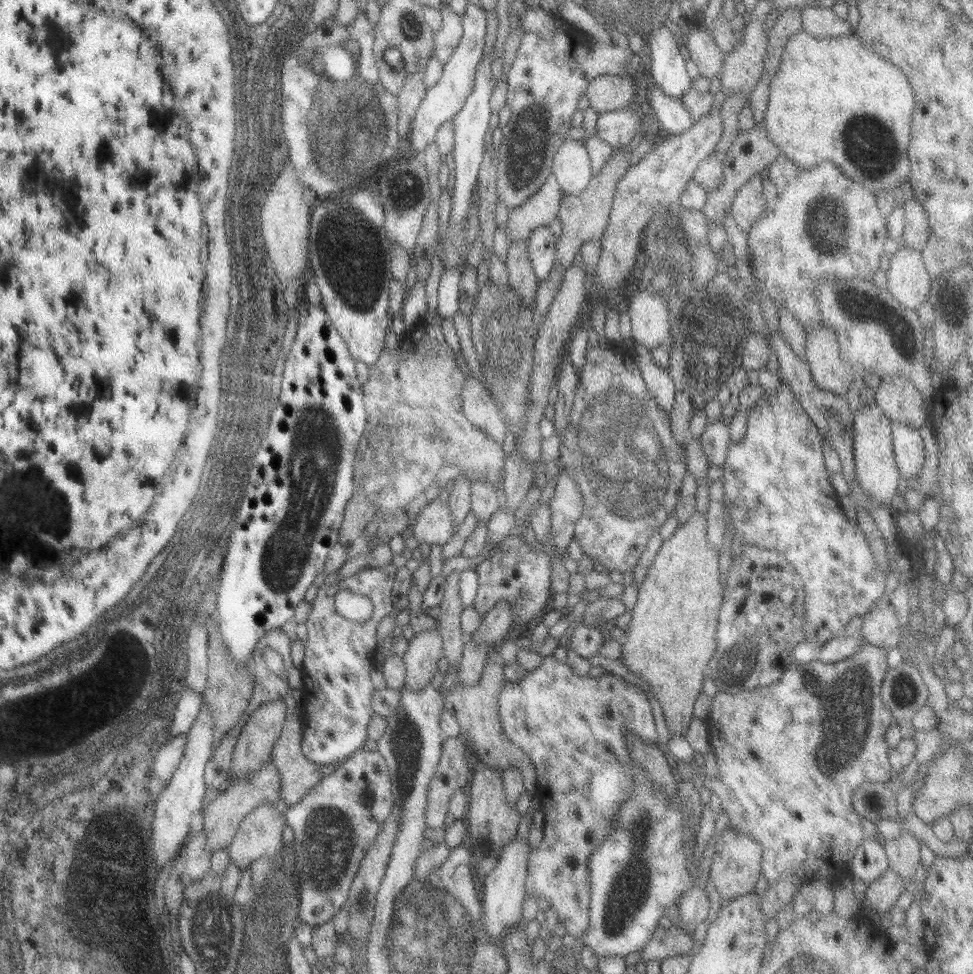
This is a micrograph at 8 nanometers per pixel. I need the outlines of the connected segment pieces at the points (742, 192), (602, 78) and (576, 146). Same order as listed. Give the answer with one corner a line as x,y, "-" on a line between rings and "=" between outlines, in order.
760,175
750,176
733,195
729,215
733,217
739,230
747,233
751,224
763,214
763,180
761,180
=
600,75
587,83
584,95
589,107
604,113
628,107
634,92
635,80
619,75
=
564,140
552,157
550,172
563,194
579,194
592,175
583,142

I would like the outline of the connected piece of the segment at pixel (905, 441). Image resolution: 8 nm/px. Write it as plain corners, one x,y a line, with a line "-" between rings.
891,423
891,444
898,476
914,479
925,458
923,440
917,428
903,423

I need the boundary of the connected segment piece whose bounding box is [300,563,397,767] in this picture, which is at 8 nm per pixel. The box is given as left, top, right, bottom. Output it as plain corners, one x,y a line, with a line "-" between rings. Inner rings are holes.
391,563
386,566
382,567
373,567
373,568
361,568
360,571
357,573
347,576
345,579
339,579
337,584
334,586
326,586
324,584
321,584
317,590
316,590
316,596
312,599
310,602
311,612
309,612
309,615
307,616
307,620
305,620
304,626
306,629
306,639
302,643
304,646
304,657
302,661
302,668
301,671
304,674
304,684
307,686
307,688
311,691
311,696
313,696
313,700
317,700
318,704
315,704
317,708
317,713
313,714
313,716
309,716
307,720
302,719
303,726
301,726
301,739
300,739
300,751
301,754
303,754
304,758
314,763
318,767
326,766
327,764
338,764
343,762
345,759
348,758
351,753
355,751
361,750
361,745
363,742
365,742
366,739
366,726
369,722
369,719
372,715
370,700
373,694
373,686
371,685
371,681
369,681
369,671
375,666
374,664
374,655
375,655
375,641
374,637
376,636
376,628
377,625
380,623
380,621
384,620
384,617
389,614
392,603
390,599
390,590
393,584
393,579
395,578
395,569
396,565
-
343,589
343,590
349,590
349,592
355,592
355,594
361,594
361,596
365,596
365,598
369,598
369,602
371,602
371,615
360,624
356,624
355,622
348,622
345,620
345,618
342,618
339,616
339,614
336,614
335,608
334,608
334,596
336,593
336,590

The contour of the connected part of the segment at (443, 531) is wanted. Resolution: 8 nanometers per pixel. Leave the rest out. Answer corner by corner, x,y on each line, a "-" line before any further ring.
434,499
429,502
409,527
408,536
426,545
444,545
452,536
454,525
445,501

